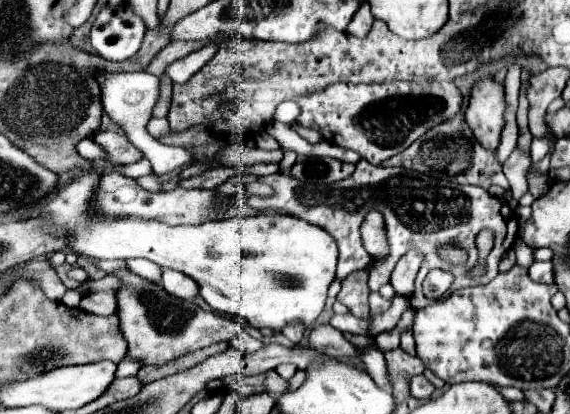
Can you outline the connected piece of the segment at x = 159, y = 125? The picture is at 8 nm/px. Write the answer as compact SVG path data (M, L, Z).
M152 117L150 123L148 123L148 133L150 133L152 137L162 137L162 135L170 133L168 121L166 121L166 119L156 119L156 117Z

